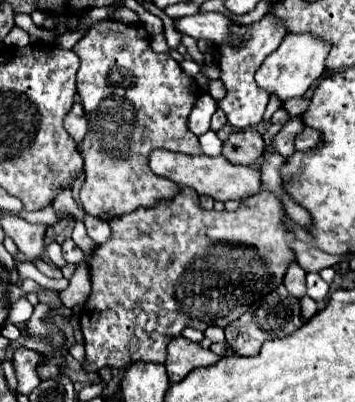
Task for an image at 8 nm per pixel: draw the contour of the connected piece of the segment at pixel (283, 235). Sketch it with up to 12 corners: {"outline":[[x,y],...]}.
{"outline":[[269,191],[113,217],[89,257],[87,373],[165,363],[295,261]]}

